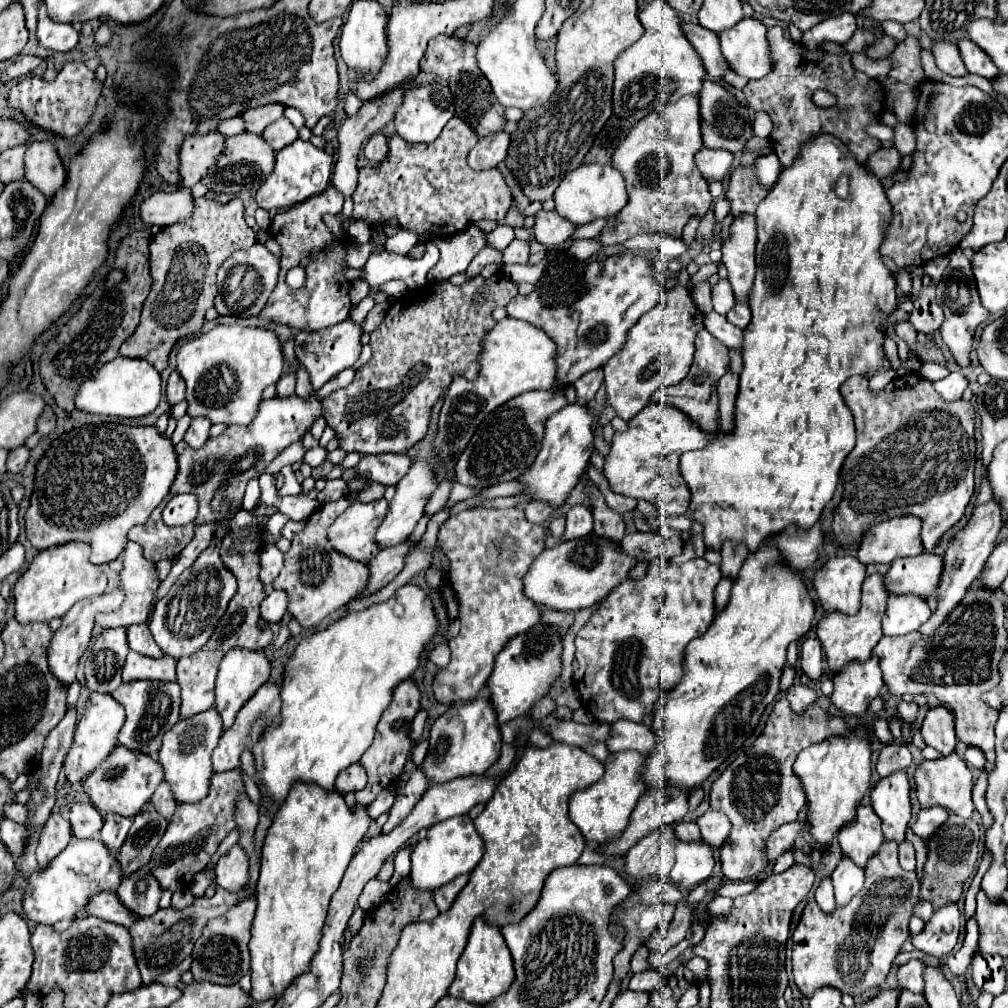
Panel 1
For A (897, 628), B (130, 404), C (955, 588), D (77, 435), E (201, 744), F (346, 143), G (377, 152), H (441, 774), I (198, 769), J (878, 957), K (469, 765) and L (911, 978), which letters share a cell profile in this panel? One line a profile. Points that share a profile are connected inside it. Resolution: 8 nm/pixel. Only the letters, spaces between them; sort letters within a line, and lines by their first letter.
A
B
C
D
E I
F
G
H K
J
L

